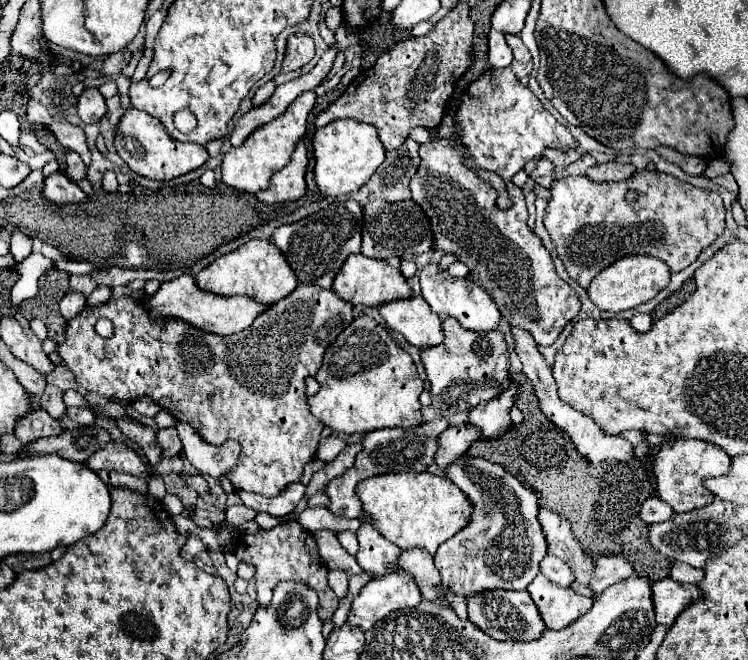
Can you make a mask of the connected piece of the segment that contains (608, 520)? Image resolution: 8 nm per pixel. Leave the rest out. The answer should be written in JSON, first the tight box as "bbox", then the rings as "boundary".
{"bbox":[467,372,675,580],"boundary":[[[517,372],[513,374],[513,380],[519,384],[515,406],[523,412],[525,420],[519,426],[509,428],[509,432],[499,438],[473,442],[467,450],[467,456],[481,456],[495,464],[501,464],[503,468],[511,468],[513,476],[517,476],[525,486],[537,492],[541,508],[547,508],[569,520],[575,540],[587,554],[621,554],[631,562],[637,574],[647,574],[651,576],[651,580],[667,578],[675,562],[667,556],[657,554],[647,538],[649,524],[639,518],[643,500],[647,500],[653,492],[653,486],[649,482],[651,468],[627,462],[603,462],[597,466],[589,464],[575,450],[567,434],[553,422],[545,420],[539,410],[537,396],[533,396],[533,388],[527,384],[525,374]]]}

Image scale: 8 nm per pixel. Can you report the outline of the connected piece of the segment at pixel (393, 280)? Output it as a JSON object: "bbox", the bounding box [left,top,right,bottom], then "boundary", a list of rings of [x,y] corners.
{"bbox":[331,254,411,306],"boundary":[[[353,254],[345,260],[345,264],[341,266],[341,270],[337,272],[337,276],[333,280],[331,290],[339,298],[343,298],[355,306],[379,306],[379,304],[385,304],[385,302],[391,302],[397,298],[411,296],[411,288],[407,286],[407,280],[403,278],[403,274],[397,268],[393,268],[381,260],[369,260],[363,254]]]}

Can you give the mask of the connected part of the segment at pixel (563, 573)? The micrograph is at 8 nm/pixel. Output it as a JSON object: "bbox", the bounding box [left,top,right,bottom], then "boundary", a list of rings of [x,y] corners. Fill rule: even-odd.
{"bbox":[539,556,573,586],"boundary":[[[545,556],[539,562],[539,568],[541,568],[541,574],[557,586],[569,586],[573,582],[573,574],[571,574],[569,566],[565,562],[561,562],[557,556]]]}

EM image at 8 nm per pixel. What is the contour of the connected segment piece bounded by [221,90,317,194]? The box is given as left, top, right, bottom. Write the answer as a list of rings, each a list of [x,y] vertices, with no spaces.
[[[315,90],[303,92],[293,104],[289,104],[289,108],[281,116],[267,122],[265,126],[259,126],[255,132],[251,132],[247,136],[247,140],[241,146],[237,146],[237,148],[233,146],[223,156],[223,164],[221,164],[223,166],[223,182],[235,190],[249,192],[249,194],[257,194],[257,192],[265,190],[269,186],[271,176],[289,162],[295,142],[305,134],[307,116],[309,116],[311,108],[315,106],[315,98],[317,98]]]

